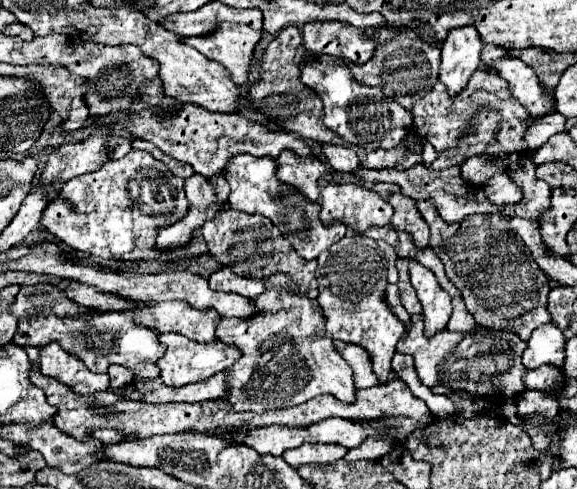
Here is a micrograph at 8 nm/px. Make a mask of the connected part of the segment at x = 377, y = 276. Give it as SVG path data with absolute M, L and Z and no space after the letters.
M343 236L327 252L319 254L317 282L317 302L327 318L325 336L363 346L371 356L373 372L379 382L387 382L395 344L403 336L405 326L397 316L393 316L393 312L389 312L389 304L385 304L385 288L389 286L387 258L379 250L377 242L365 236Z

